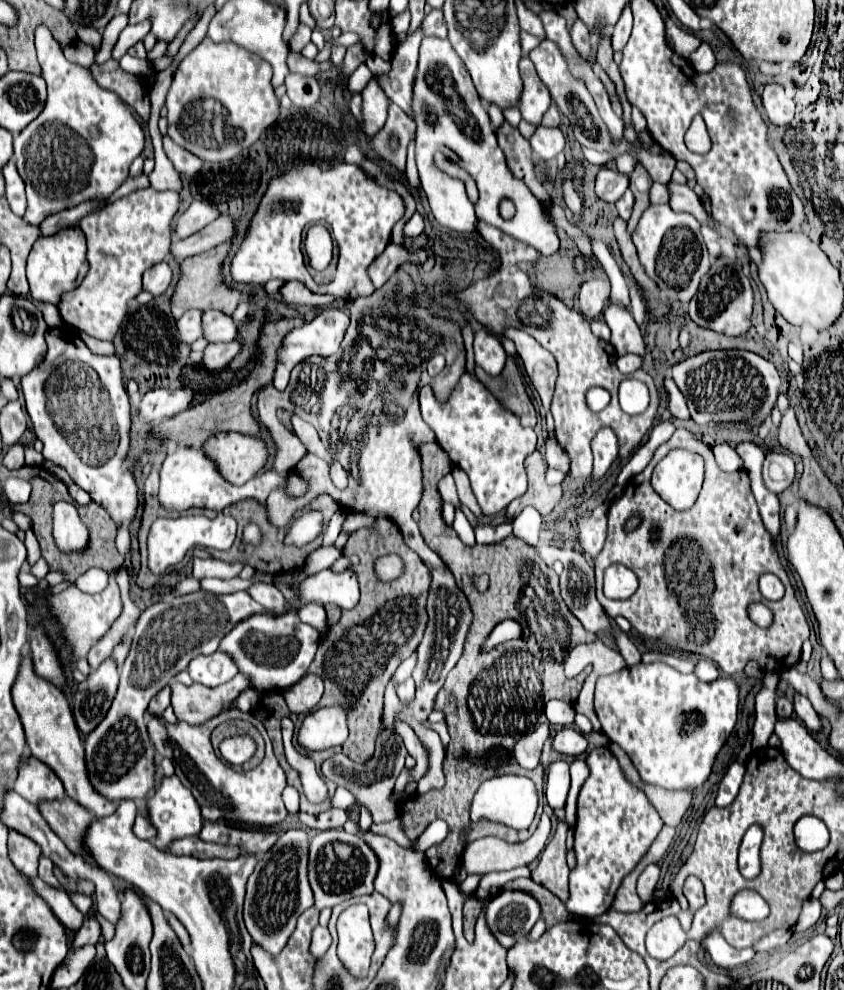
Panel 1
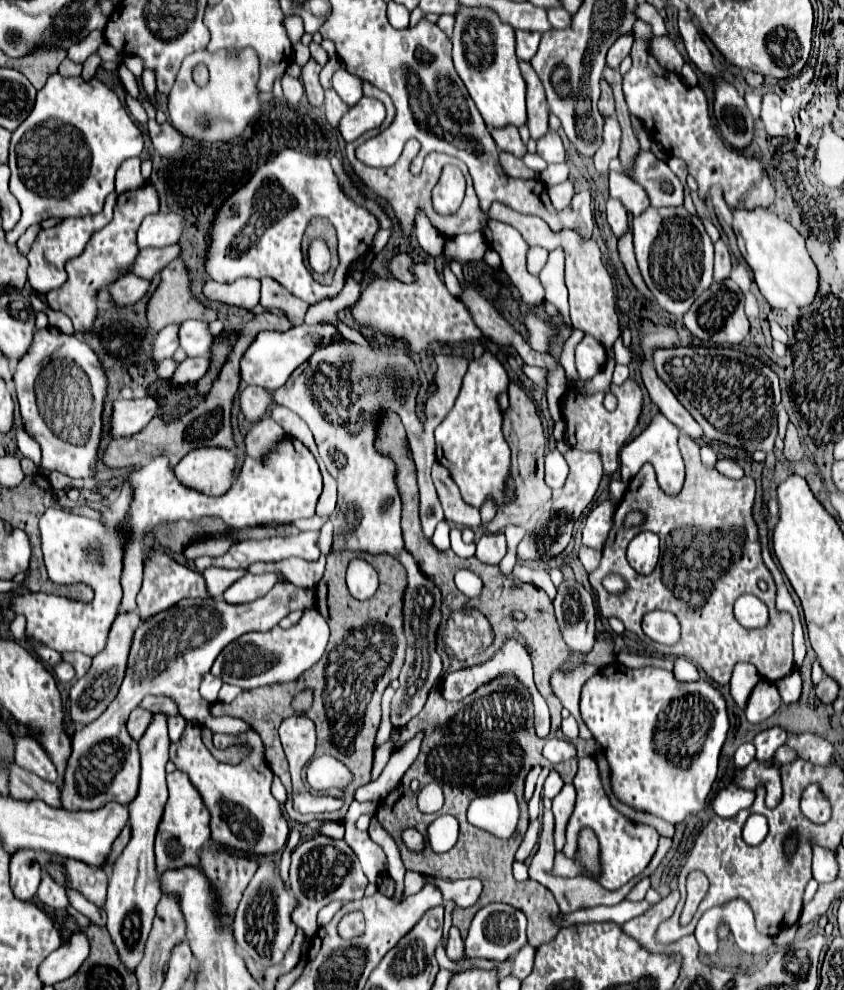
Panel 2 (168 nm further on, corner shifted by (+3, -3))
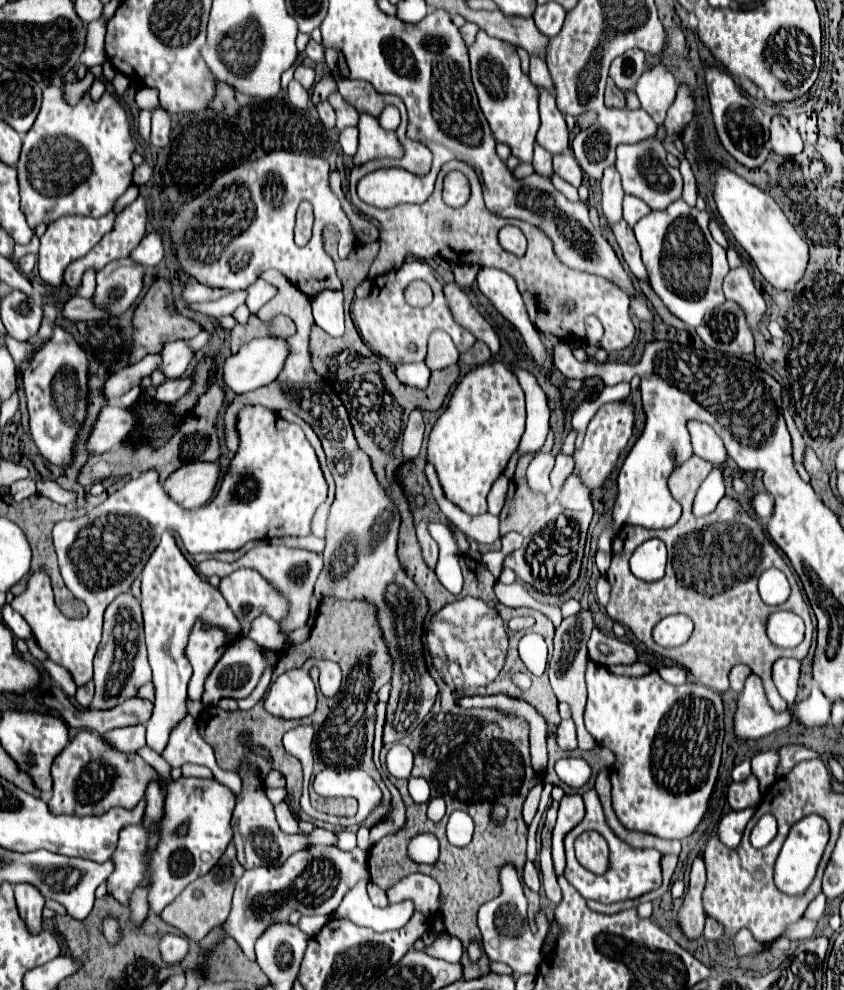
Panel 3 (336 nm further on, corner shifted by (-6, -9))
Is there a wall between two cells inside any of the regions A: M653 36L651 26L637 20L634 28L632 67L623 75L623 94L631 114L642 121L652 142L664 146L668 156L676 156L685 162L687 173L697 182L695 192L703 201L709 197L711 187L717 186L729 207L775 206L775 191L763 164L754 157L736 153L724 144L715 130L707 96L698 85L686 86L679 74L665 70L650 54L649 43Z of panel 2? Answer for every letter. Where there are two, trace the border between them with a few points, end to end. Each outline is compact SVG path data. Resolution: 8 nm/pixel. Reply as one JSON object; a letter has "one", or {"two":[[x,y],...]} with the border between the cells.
{"A":"one"}

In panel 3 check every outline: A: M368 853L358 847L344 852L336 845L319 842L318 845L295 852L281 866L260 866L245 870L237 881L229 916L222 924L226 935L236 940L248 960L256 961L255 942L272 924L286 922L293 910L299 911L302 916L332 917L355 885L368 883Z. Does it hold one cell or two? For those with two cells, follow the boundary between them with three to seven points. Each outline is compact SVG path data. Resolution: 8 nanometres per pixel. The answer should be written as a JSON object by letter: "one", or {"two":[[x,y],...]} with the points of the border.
{"A":"one"}

